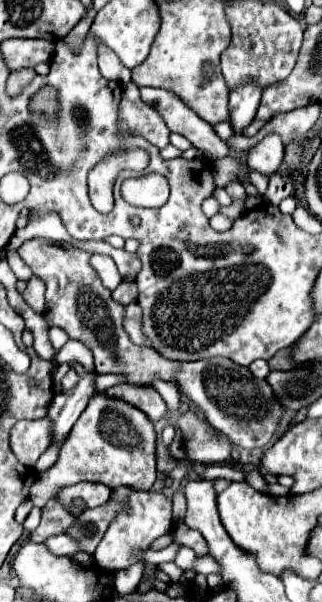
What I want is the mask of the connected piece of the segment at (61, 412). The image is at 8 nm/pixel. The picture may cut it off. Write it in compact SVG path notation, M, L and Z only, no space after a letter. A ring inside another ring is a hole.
M72 362L70 366L80 374L80 382L76 388L62 392L62 396L54 394L52 404L48 406L48 418L52 422L52 444L62 442L68 432L72 430L74 422L86 408L90 396L94 394L94 378L96 374L86 374L86 370L79 363Z

